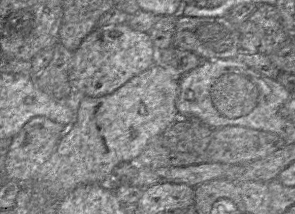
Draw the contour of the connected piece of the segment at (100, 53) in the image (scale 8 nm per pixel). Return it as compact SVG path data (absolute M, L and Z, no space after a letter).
M127 23L96 27L73 52L69 82L77 95L100 97L113 93L155 63L156 49L148 33L136 31Z

